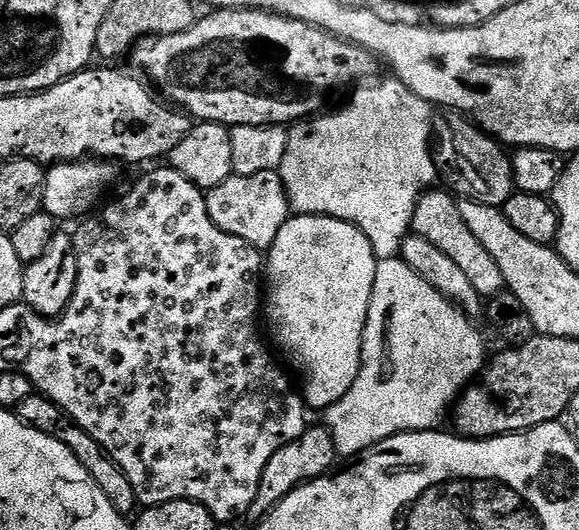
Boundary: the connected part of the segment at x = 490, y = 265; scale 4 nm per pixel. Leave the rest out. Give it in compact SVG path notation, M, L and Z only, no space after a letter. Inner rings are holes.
M430 190L419 198L415 206L412 231L418 236L427 238L427 242L434 244L438 250L443 250L443 254L448 254L463 269L463 274L467 274L471 286L475 286L480 296L483 298L498 296L505 288L503 270L499 270L495 258L491 258L491 254L483 250L483 242L479 242L479 238L471 234L467 222L463 222L463 214L459 214L458 201L448 191L447 193L437 191Z

